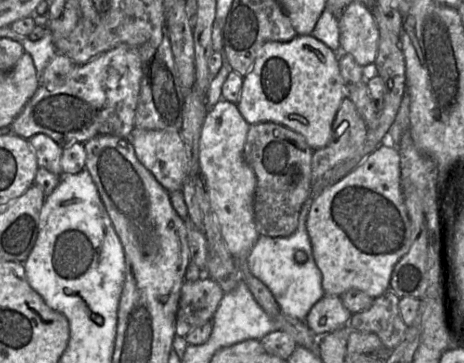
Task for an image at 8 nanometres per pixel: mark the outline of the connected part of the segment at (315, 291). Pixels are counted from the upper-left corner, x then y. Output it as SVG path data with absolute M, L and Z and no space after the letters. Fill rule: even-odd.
M311 202L305 203L300 211L296 231L288 237L259 236L247 258L251 274L259 279L272 293L282 312L299 320L305 320L313 305L325 296L322 274L314 256L307 232L307 217ZM302 250L307 255L305 263L295 260L295 253Z

